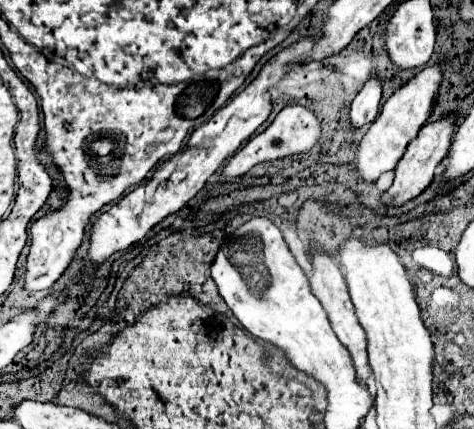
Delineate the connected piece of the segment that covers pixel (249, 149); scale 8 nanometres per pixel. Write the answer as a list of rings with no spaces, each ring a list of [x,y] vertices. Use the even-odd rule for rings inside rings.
[[[287,105],[285,109],[281,109],[277,113],[277,117],[271,121],[271,125],[249,139],[249,143],[233,155],[233,159],[227,163],[227,167],[223,169],[223,177],[221,181],[233,181],[235,177],[247,173],[253,165],[263,163],[263,161],[273,161],[273,159],[281,159],[281,157],[289,157],[289,155],[299,155],[299,153],[307,153],[315,147],[315,143],[319,141],[323,129],[319,119],[315,117],[313,111],[309,111],[303,105]]]

